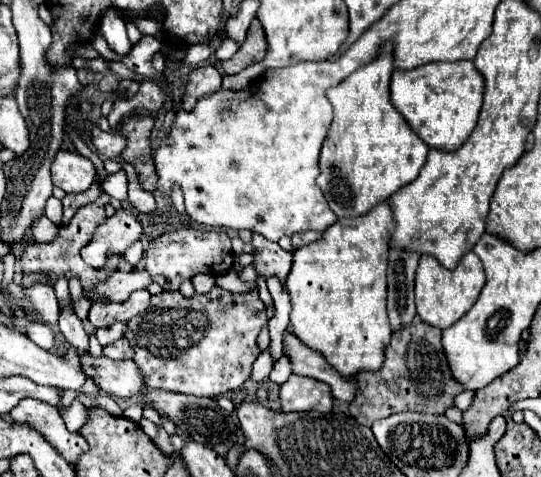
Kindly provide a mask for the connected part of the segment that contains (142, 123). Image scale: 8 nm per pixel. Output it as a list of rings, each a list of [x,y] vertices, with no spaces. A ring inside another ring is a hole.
[[[134,114],[132,120],[120,130],[120,134],[126,134],[128,138],[128,146],[122,152],[122,162],[130,162],[136,168],[140,182],[150,192],[154,192],[158,180],[154,160],[150,154],[150,142],[148,142],[152,126],[154,122],[148,114]]]

